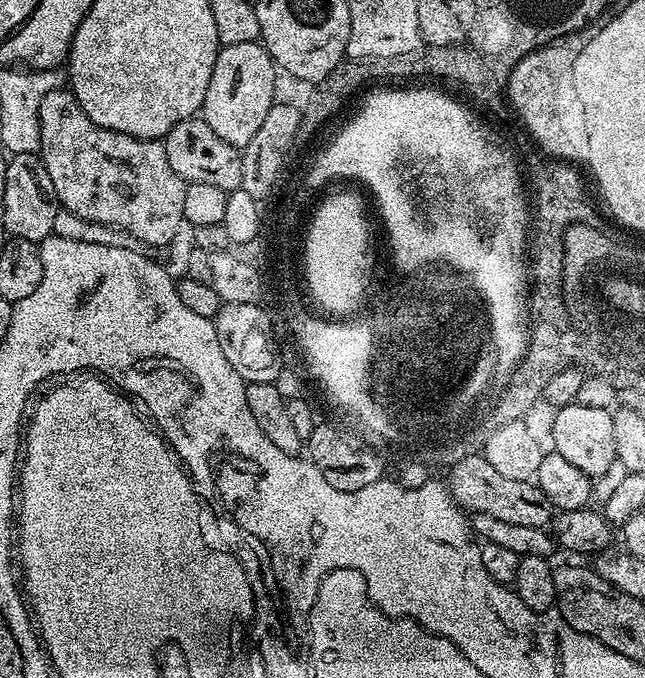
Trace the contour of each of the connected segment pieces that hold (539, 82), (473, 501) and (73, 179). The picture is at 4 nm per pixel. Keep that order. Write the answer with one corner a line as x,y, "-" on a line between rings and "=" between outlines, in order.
596,22
591,26
572,32
567,36
560,36
556,40
542,45
541,48
533,50
528,56
521,58
506,79
506,96
510,101
511,107
514,109
515,115
517,117
521,116
521,118
524,119
522,124
528,136
531,137
549,157
559,158
564,162
577,162
576,160
586,162
590,158
590,142
586,134
586,110
582,106
582,101
578,98
578,90
574,90
572,71
574,70
574,61
577,60
578,54
582,54
582,49
584,49
600,31
602,31
602,23
=
479,454
462,458
451,465
450,473
446,477
448,491
452,493
452,501
468,514
490,514
490,518
499,518
501,522
515,522
517,526
534,526
535,528
547,529
554,519
554,509
550,498
542,494
542,490
532,480
515,480
506,478
502,470
494,470
490,466
488,457
=
59,88
46,98
40,107
40,161
54,182
57,201
63,211
70,212
85,221
111,225
133,237
140,244
168,244
180,232
185,223
180,209
180,183
185,181
174,172
160,140
143,140
130,134
99,128
82,110
71,91

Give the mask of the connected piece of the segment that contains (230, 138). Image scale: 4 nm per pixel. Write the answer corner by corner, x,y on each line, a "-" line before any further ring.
238,42
238,46
221,47
214,62
214,74
210,74
210,86
206,86
203,120
218,134
218,138
243,150
250,138
254,138
258,126
262,126
262,118
266,118
273,106
276,76
278,69
263,43

